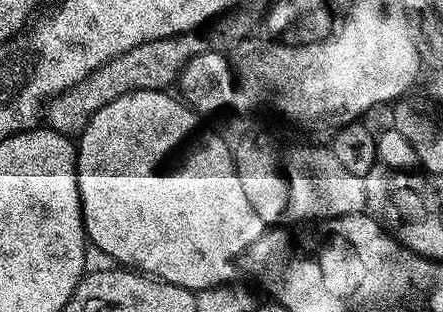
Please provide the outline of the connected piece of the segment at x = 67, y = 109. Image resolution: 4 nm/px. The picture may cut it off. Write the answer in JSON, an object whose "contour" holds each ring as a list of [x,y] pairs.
{"contour":[[[193,31],[185,32],[181,36],[167,36],[164,40],[150,40],[147,44],[138,44],[125,54],[105,62],[86,80],[74,84],[66,92],[46,101],[46,123],[62,136],[78,138],[93,118],[93,114],[101,110],[101,106],[109,106],[109,102],[130,92],[141,90],[161,92],[170,89],[178,81],[185,62],[189,62],[189,58],[197,54],[208,51],[209,44],[206,44],[199,35],[198,31]]]}

